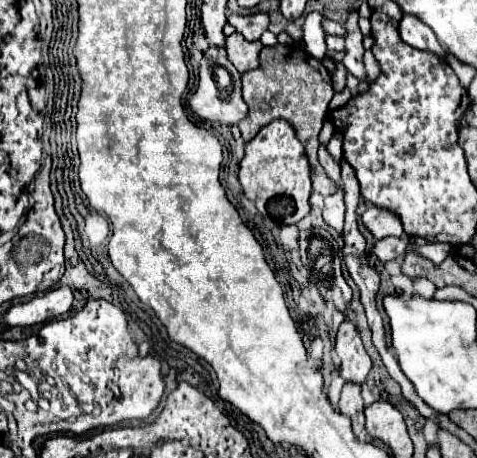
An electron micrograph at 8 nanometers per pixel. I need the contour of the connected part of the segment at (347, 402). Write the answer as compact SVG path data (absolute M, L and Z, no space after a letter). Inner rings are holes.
M345 383L341 391L339 411L353 421L353 431L357 437L365 435L365 415L363 415L363 399L361 399L361 387L357 383Z

